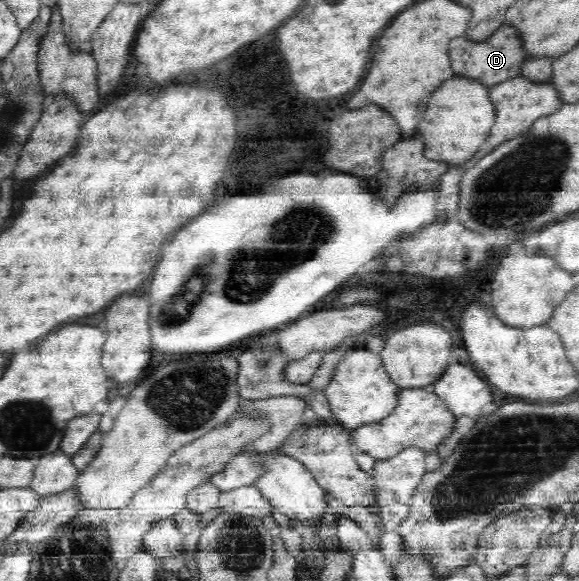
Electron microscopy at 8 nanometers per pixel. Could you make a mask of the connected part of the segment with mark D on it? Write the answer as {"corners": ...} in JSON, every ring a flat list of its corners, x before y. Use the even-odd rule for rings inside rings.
{"corners":[[507,25,495,30,489,39,481,43,469,41,465,36,453,38,449,44,449,59,454,76,479,82,479,85,485,88,497,86,499,82,520,76,522,65,527,61,519,38]]}

